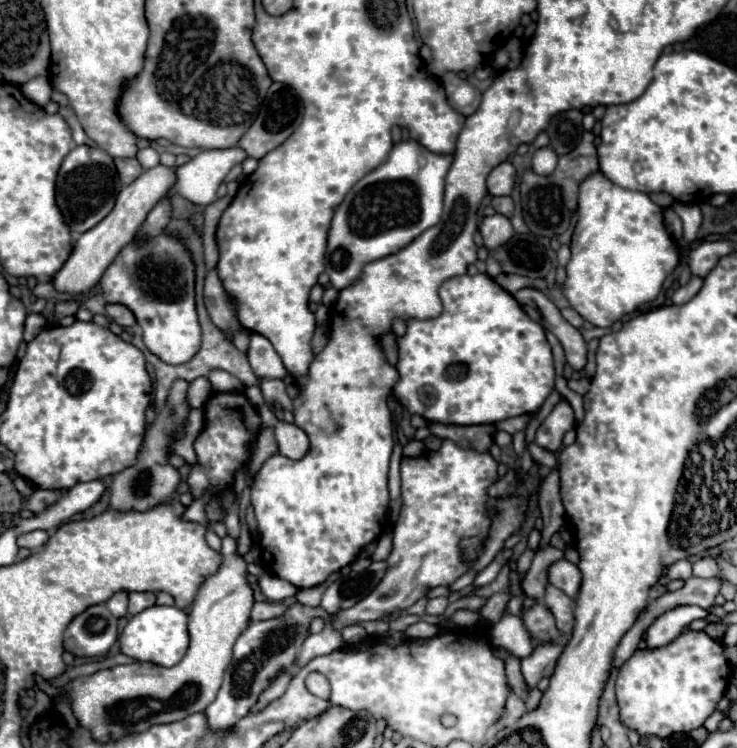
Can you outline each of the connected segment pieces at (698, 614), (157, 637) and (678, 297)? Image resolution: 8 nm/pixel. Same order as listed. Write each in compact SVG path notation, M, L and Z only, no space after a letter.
M678 606L674 610L664 612L646 632L648 648L660 648L670 644L692 620L706 618L708 610L700 606Z
M152 606L144 612L130 618L126 628L120 634L120 650L122 654L138 660L138 662L152 662L164 668L176 666L184 652L186 652L186 626L188 616L174 606Z
M692 276L692 280L686 286L678 288L672 294L672 302L674 304L686 304L688 300L692 300L692 296L696 296L696 292L700 292L700 288L702 288L702 280L696 278L696 276Z

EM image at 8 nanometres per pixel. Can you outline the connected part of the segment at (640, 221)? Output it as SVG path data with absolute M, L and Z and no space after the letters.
M594 172L588 180L584 180L584 184L580 184L578 224L570 250L572 258L566 266L568 278L562 292L584 320L600 328L612 326L624 314L632 314L638 306L656 300L666 278L674 272L680 260L678 248L664 226L662 208L644 192L632 192L612 184L602 172Z

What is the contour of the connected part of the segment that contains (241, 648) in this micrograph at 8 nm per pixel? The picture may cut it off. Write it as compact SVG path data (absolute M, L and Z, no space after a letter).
M292 604L284 616L264 620L264 622L252 622L240 634L240 638L234 644L232 664L224 674L220 692L216 694L216 700L204 710L208 728L212 732L230 732L238 724L238 720L248 716L258 694L270 684L270 678L278 676L282 668L288 668L290 664L294 664L298 646L302 646L304 638L308 636L308 624L314 616L322 616L322 610L308 608L302 604Z

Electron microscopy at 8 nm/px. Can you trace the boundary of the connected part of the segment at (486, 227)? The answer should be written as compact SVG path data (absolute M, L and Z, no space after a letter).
M494 214L494 216L484 218L484 222L480 224L480 234L484 238L484 246L492 252L514 236L514 228L506 216Z

